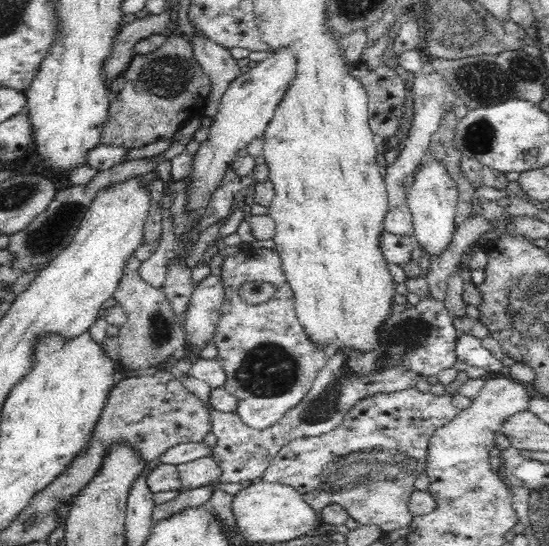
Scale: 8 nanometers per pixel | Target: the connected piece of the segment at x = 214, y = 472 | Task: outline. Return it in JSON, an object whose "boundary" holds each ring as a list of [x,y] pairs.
{"boundary":[[[205,457],[177,466],[182,488],[200,488],[220,478],[220,466],[211,458]]]}

